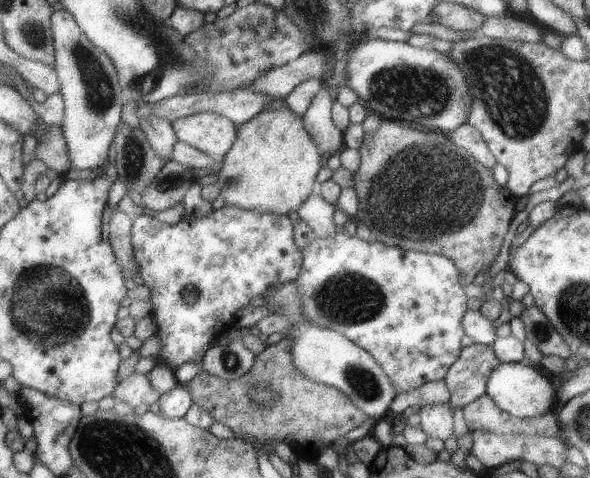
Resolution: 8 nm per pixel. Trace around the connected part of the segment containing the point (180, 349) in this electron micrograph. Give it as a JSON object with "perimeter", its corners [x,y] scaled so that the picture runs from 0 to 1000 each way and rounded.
{"perimeter":[[[366,427],[359,448],[351,456],[329,454],[325,448],[314,446],[300,462],[290,471],[264,460],[258,446],[246,441],[237,452],[231,452],[224,460],[220,475],[220,506],[224,513],[224,536],[231,554],[231,571],[242,584],[242,596],[253,605],[251,632],[256,636],[258,669],[264,676],[264,695],[261,703],[269,713],[269,738],[264,745],[264,757],[280,759],[293,776],[307,764],[307,759],[331,759],[337,764],[342,757],[344,741],[356,726],[356,720],[368,709],[381,690],[388,688],[397,672],[398,653],[414,638],[419,638],[429,621],[444,621],[444,613],[463,594],[475,594],[485,588],[498,586],[508,565],[512,548],[512,525],[500,513],[495,498],[495,471],[485,450],[469,448],[441,448],[425,439],[410,439],[398,431],[381,431]]]}

